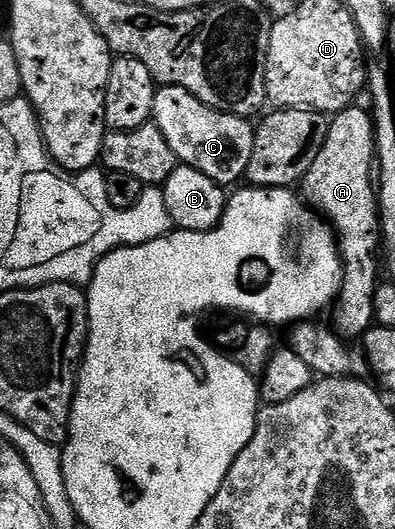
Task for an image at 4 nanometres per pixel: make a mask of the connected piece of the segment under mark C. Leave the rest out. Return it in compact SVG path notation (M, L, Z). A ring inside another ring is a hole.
M166 84L158 87L155 94L152 123L157 124L159 130L163 130L167 146L171 146L181 164L199 170L199 174L207 174L207 178L222 186L230 186L229 184L244 177L247 162L251 162L255 131L254 125L246 117L215 110L199 102L195 94L179 86Z

